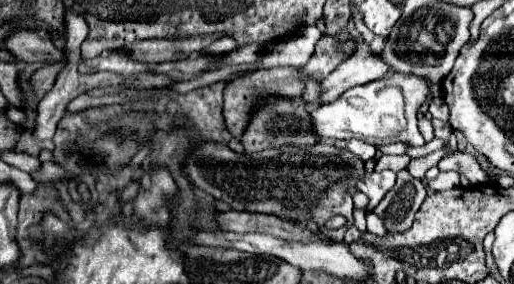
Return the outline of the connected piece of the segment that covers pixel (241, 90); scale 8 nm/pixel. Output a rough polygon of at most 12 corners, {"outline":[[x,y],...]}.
{"outline":[[295,67],[255,71],[227,83],[223,117],[241,139],[249,111],[269,95],[297,99]]}

